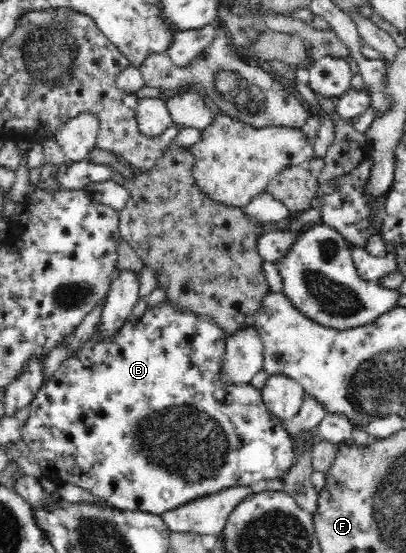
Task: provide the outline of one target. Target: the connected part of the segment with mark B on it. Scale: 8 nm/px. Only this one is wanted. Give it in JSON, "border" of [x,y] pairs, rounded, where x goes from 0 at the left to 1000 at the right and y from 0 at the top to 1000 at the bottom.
{"border":[[[399,546],[387,550],[377,561],[362,561],[345,577],[330,577],[330,573],[320,573],[303,590],[298,590],[296,599],[273,611],[273,618],[254,618],[254,622],[241,622],[236,615],[232,615],[232,608],[224,608],[224,617],[214,618],[180,647],[163,647],[155,655],[150,665],[143,665],[131,676],[131,684],[121,693],[106,694],[99,702],[96,711],[86,716],[81,727],[74,732],[74,752],[67,759],[64,770],[52,772],[52,788],[64,799],[71,814],[76,816],[81,826],[89,835],[106,846],[106,861],[116,861],[126,866],[140,879],[158,875],[182,875],[185,879],[197,879],[209,886],[219,886],[229,895],[244,897],[264,908],[264,911],[273,917],[288,919],[300,924],[342,924],[372,929],[401,929],[414,922],[426,922],[429,919],[441,919],[441,915],[451,915],[458,908],[470,908],[470,904],[480,904],[490,899],[502,899],[517,893],[530,893],[532,890],[544,890],[554,886],[554,882],[564,882],[567,879],[589,879],[589,877],[616,877],[621,872],[635,868],[682,868],[697,866],[697,861],[719,850],[727,835],[729,835],[729,807],[722,799],[722,794],[712,788],[712,783],[695,774],[697,763],[682,758],[672,749],[660,745],[653,731],[645,723],[645,709],[638,709],[633,702],[621,696],[608,696],[599,700],[564,700],[564,696],[549,696],[542,687],[542,676],[537,676],[537,669],[542,667],[542,658],[547,656],[547,640],[552,638],[552,626],[557,620],[557,613],[547,597],[532,593],[527,586],[517,579],[507,579],[507,575],[490,575],[480,571],[480,568],[456,568],[453,561],[441,561],[433,553],[421,553],[419,550],[401,550]]]}

